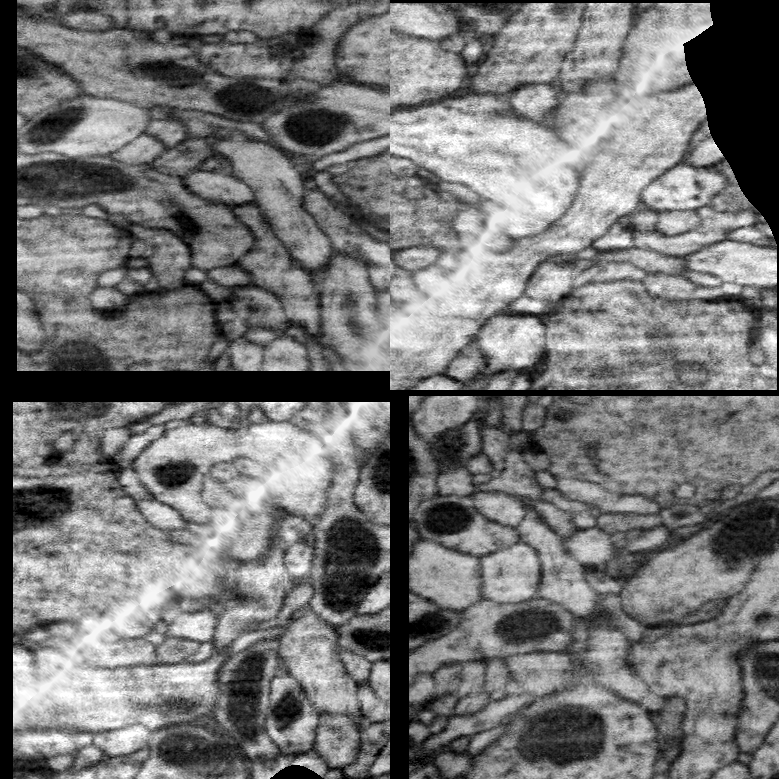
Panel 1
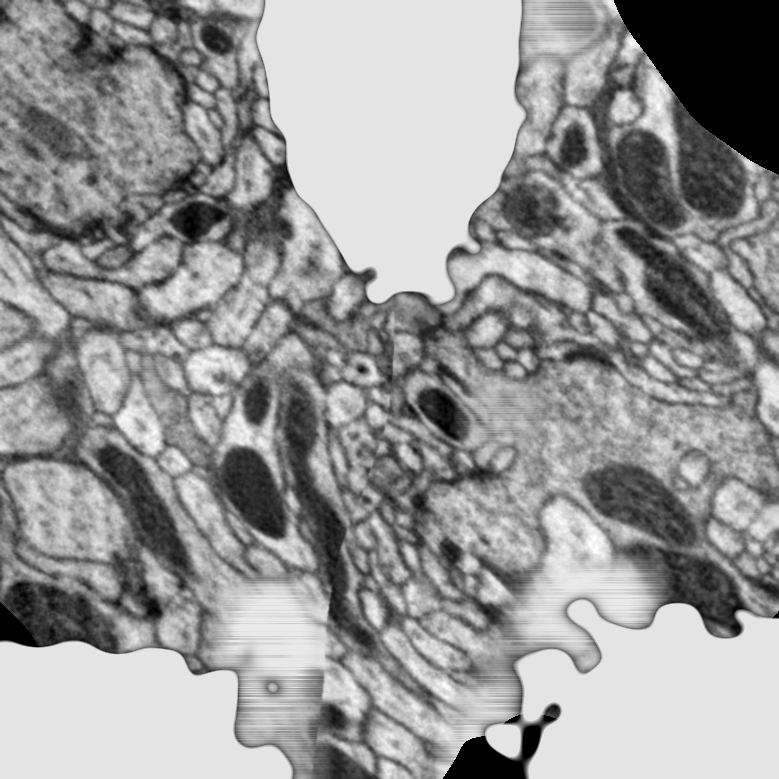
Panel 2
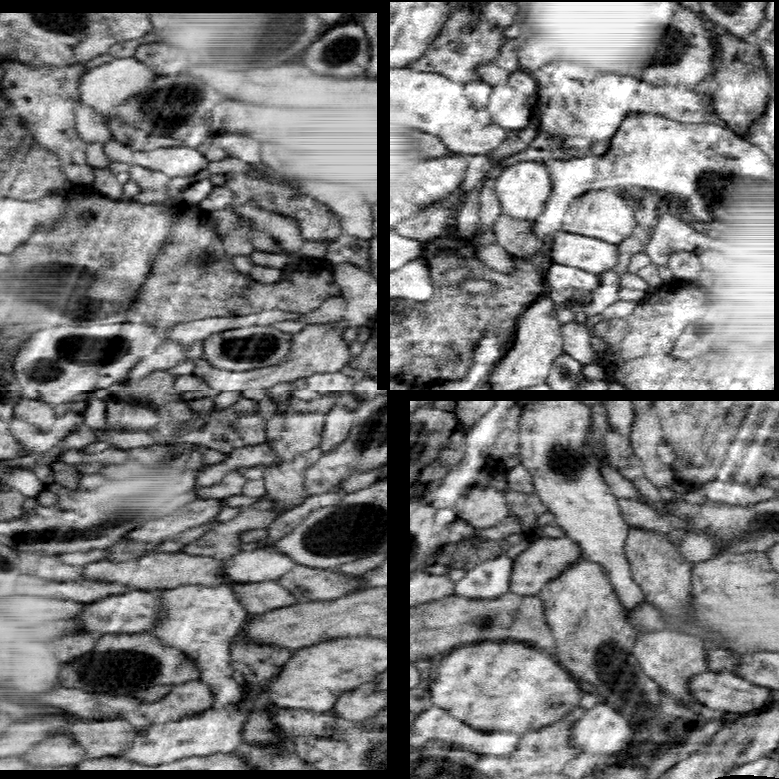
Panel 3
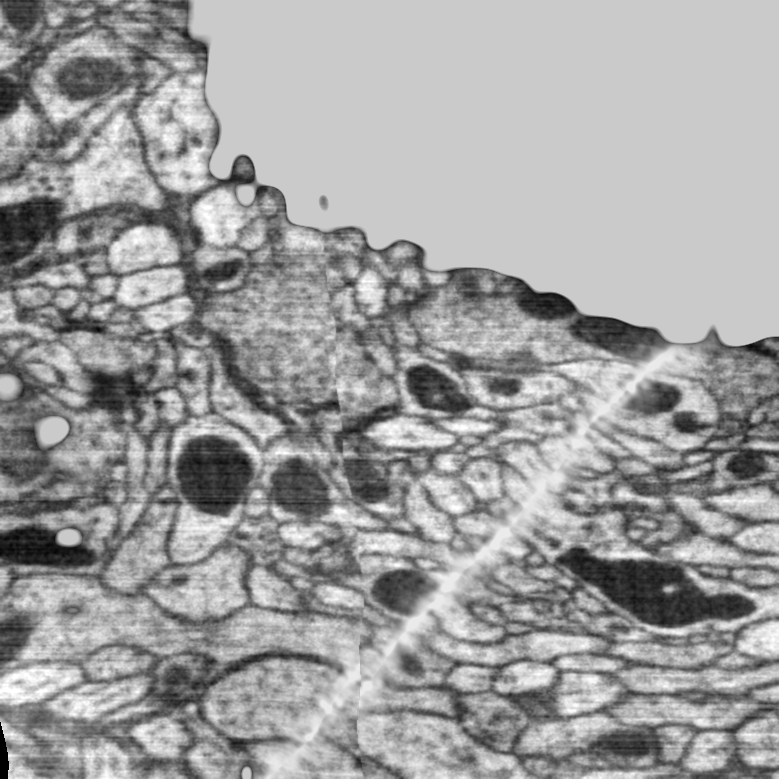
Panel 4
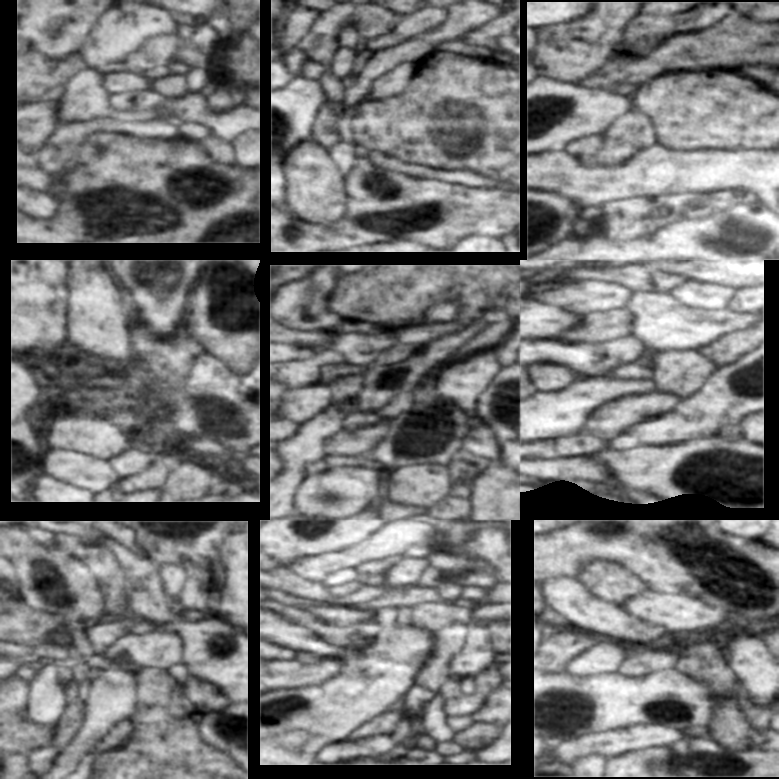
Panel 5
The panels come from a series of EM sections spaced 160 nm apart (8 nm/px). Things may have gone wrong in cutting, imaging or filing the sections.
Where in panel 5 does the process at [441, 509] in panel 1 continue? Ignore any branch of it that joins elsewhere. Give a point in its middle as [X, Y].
[93, 475]

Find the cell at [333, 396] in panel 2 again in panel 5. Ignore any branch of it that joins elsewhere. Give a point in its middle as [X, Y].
[278, 498]

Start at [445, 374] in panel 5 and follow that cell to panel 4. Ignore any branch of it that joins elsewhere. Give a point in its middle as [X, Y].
[229, 401]

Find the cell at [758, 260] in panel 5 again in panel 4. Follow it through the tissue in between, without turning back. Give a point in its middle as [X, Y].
[541, 646]

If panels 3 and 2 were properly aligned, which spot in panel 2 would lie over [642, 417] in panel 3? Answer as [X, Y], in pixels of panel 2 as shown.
[133, 207]

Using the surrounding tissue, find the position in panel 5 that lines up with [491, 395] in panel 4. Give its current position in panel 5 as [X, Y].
[483, 543]

